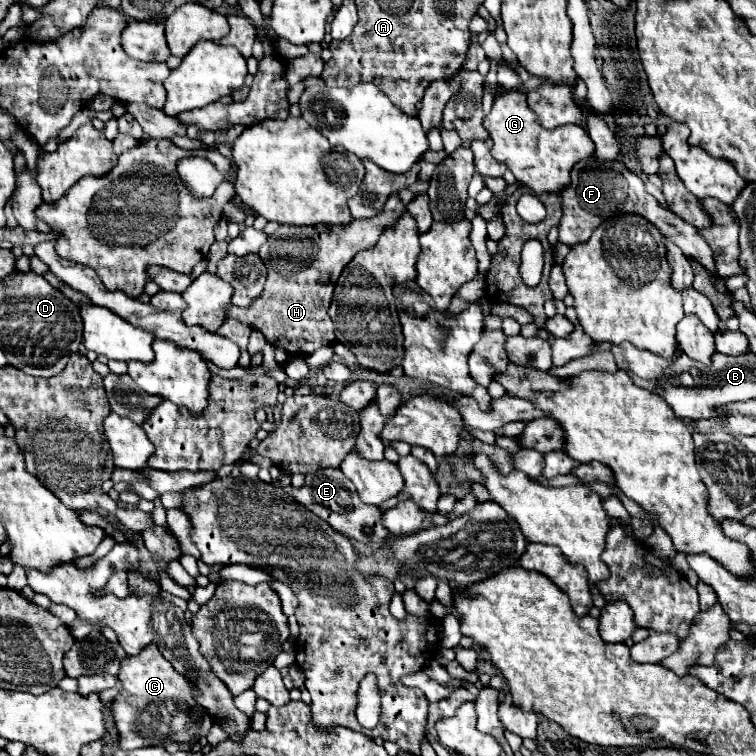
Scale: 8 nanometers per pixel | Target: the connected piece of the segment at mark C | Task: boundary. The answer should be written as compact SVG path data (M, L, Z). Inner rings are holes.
M148 644L138 656L128 656L122 660L118 678L124 682L124 686L114 698L112 710L120 732L120 748L134 750L156 744L192 744L208 734L212 716L208 716L208 712L204 712L194 698L196 684L192 684L188 676L180 676L180 672L176 672L172 664L164 660L156 644ZM178 704L184 704L186 710L180 712ZM156 720L162 720L162 726Z

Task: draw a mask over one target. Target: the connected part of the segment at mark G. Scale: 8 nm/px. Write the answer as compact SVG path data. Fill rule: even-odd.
M502 90L496 94L492 110L484 118L484 128L494 140L492 156L504 162L514 172L516 180L536 194L560 192L566 188L570 184L572 166L594 152L594 144L582 126L565 124L556 130L546 130L538 124L536 112L528 108L528 96L520 90Z

